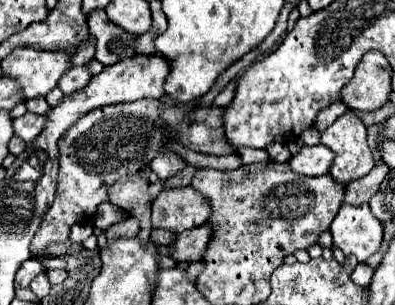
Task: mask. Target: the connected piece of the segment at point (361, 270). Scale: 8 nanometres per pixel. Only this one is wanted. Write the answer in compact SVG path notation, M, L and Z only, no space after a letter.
M358 263L358 265L354 267L354 271L352 271L352 279L354 279L356 285L368 287L368 283L370 283L370 279L372 279L372 273L374 273L374 271L372 271L366 263Z

